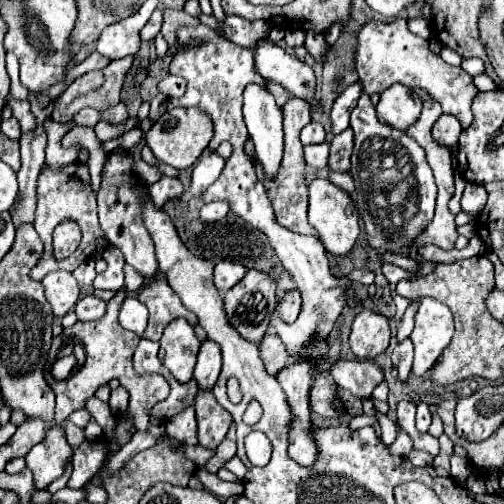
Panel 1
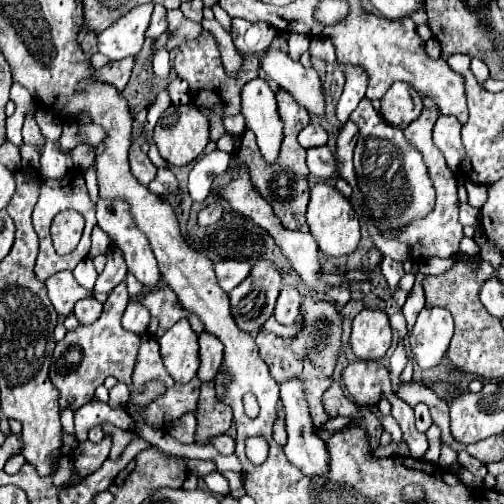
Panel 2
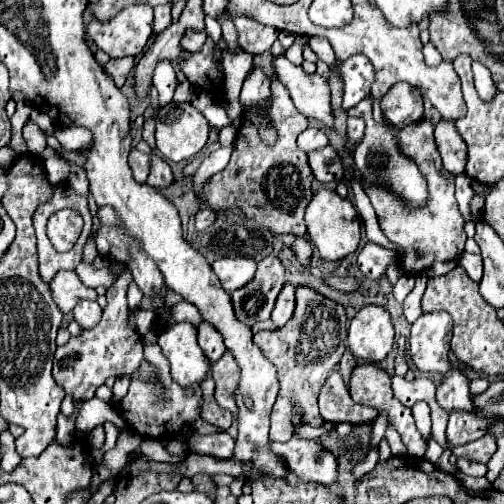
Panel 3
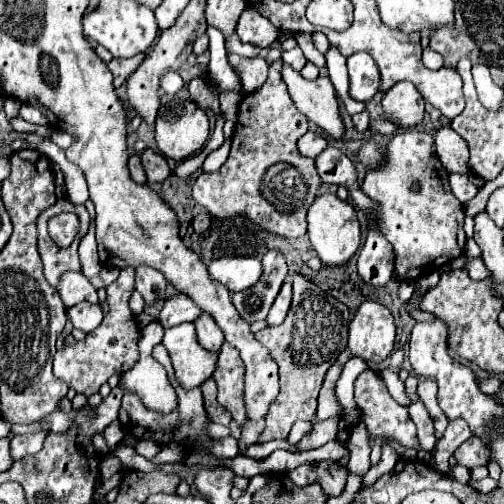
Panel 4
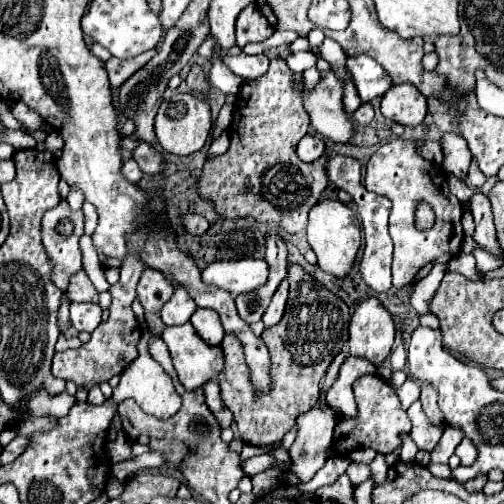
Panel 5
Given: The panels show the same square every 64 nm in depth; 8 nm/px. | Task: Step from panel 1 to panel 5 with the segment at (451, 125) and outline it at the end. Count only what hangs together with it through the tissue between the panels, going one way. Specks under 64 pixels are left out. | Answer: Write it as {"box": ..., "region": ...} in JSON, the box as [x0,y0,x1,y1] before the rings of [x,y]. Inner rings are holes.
{"box":[442,134,472,180],"region":[[[444,134],[442,136],[442,150],[444,150],[446,170],[450,174],[454,174],[456,178],[466,180],[472,154],[468,152],[468,144],[464,144],[464,138],[458,134]]]}

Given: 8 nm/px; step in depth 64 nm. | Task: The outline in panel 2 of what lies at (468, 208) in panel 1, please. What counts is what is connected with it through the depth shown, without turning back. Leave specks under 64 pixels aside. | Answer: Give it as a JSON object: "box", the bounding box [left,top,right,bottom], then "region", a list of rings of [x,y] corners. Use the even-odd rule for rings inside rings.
{"box":[466,182,486,208],"region":[[[466,182],[466,190],[468,190],[468,200],[474,208],[482,208],[486,202],[486,186],[478,186],[474,182]]]}

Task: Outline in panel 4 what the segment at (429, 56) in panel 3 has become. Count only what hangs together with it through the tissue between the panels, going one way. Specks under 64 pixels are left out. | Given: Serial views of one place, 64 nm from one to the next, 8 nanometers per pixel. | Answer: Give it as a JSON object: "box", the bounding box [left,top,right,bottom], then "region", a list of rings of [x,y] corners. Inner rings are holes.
{"box":[422,46,443,70],"region":[[[429,46],[422,52],[423,64],[431,70],[437,70],[443,66],[443,58],[440,54],[432,50]]]}

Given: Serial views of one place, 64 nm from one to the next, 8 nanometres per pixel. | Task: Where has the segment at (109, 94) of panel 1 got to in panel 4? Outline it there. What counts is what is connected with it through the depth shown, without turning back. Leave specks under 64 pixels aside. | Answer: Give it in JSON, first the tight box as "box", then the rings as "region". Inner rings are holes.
{"box":[110,54,146,88],"region":[[[136,54],[136,56],[126,58],[126,60],[116,60],[116,58],[112,58],[112,60],[110,60],[110,72],[112,72],[112,76],[114,76],[114,86],[116,86],[116,88],[122,86],[122,84],[128,80],[128,76],[144,62],[144,58],[146,58],[146,54]]]}

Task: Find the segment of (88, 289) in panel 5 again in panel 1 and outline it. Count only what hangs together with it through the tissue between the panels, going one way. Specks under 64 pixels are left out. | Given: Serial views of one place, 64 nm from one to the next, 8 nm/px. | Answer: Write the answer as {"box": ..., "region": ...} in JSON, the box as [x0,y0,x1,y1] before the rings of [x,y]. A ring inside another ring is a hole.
{"box":[42,270,80,316],"region":[[[64,270],[52,272],[42,280],[42,284],[46,290],[48,302],[52,304],[54,316],[64,316],[74,308],[80,296],[80,286],[70,272],[64,272]]]}

